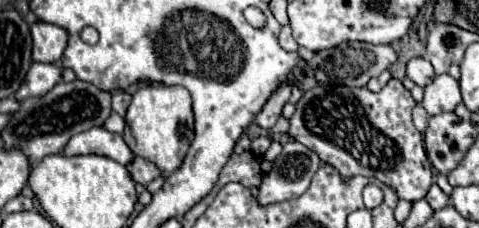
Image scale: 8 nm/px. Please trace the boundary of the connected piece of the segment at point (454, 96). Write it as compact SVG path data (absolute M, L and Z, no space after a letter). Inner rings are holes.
M450 74L434 76L434 80L424 88L424 100L422 106L430 116L436 116L440 112L454 112L456 104L462 102L458 80L454 80Z

